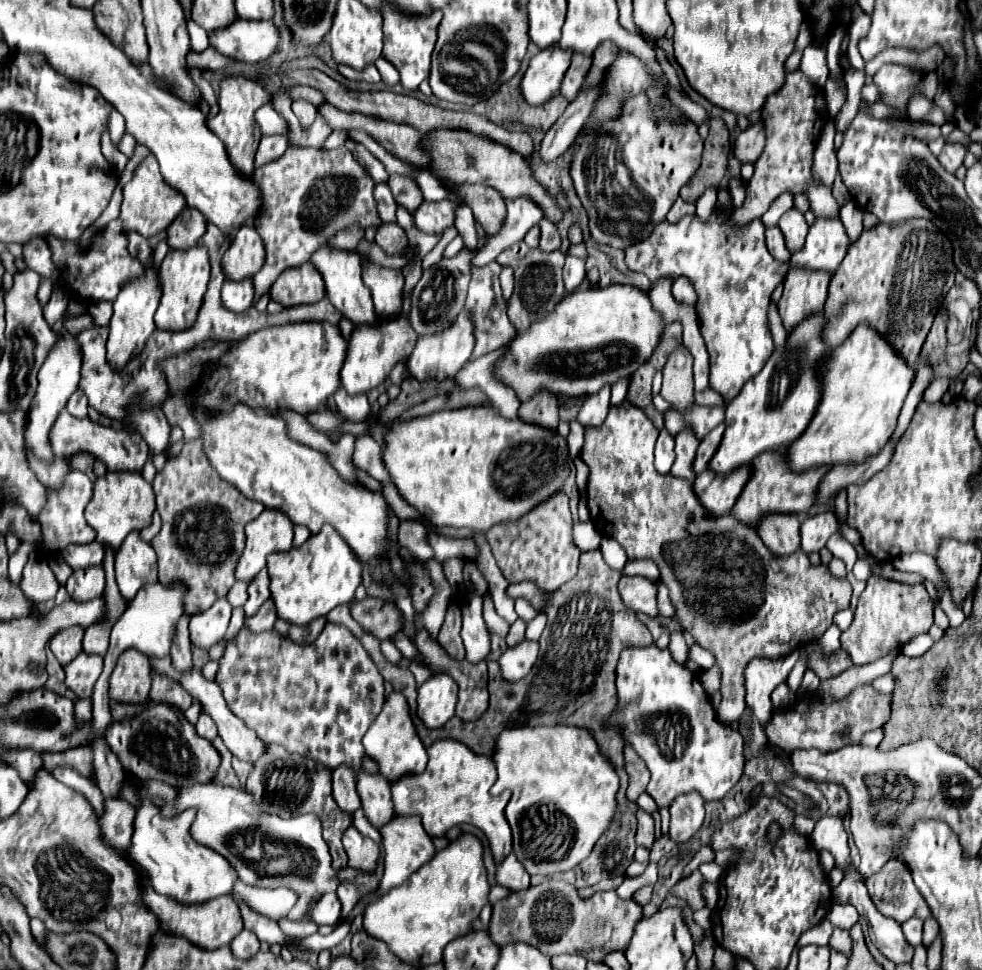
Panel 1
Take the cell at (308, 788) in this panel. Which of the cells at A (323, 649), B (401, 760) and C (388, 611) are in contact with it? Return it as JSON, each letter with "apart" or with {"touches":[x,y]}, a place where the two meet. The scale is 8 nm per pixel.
{"A":{"touches":[300,755]},"B":"apart","C":"apart"}

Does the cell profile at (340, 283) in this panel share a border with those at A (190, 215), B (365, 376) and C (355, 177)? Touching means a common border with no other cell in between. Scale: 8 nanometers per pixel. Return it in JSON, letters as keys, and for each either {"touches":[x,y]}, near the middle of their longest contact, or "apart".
{"A":"apart","B":{"touches":[368,326]},"C":{"touches":[317,251]}}

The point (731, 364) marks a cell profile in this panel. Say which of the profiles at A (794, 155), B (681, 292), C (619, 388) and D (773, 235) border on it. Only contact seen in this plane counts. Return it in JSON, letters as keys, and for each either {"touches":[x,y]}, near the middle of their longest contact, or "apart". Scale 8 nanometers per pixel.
{"A":{"touches":[741,224]},"B":{"touches":[691,284]},"C":"apart","D":{"touches":[769,251]}}

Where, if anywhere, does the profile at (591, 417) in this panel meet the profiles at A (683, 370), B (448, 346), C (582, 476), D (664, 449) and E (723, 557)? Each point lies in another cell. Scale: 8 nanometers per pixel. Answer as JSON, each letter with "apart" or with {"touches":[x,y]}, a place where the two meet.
{"A":"apart","B":"apart","C":"apart","D":"apart","E":{"touches":[603,423]}}

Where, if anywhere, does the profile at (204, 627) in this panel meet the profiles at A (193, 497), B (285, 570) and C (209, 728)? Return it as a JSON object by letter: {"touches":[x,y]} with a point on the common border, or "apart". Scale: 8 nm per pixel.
{"A":{"touches":[208,608]},"B":"apart","C":"apart"}

